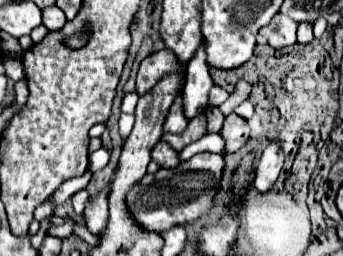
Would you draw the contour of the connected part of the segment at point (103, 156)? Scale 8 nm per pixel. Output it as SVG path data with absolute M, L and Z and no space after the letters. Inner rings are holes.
M99 148L97 152L93 152L91 156L89 156L89 170L91 172L97 172L97 170L103 170L105 166L107 166L107 162L109 162L109 152L105 150L105 148Z

